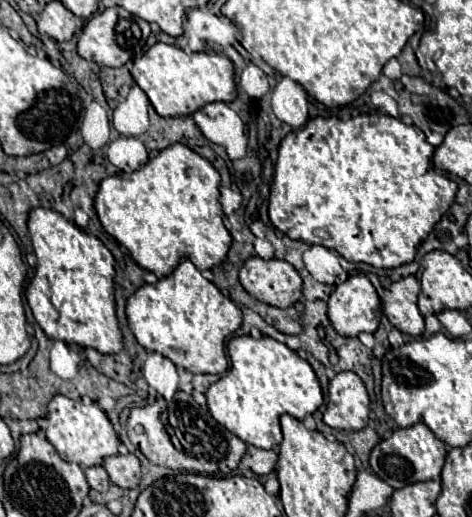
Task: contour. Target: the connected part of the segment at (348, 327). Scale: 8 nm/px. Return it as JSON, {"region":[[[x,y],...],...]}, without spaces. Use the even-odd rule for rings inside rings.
{"region":[[[364,274],[350,276],[330,294],[328,318],[340,336],[376,332],[380,316],[380,298]]]}

